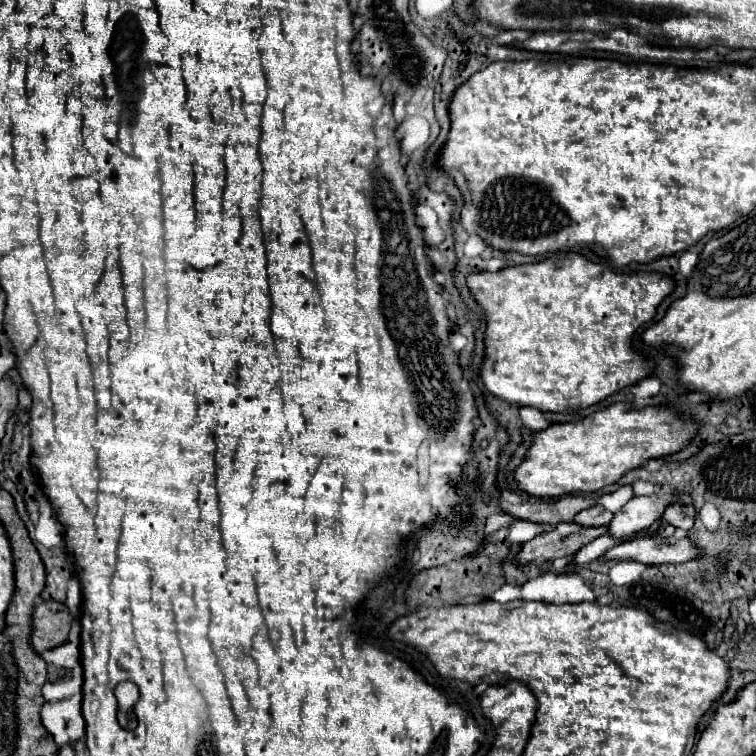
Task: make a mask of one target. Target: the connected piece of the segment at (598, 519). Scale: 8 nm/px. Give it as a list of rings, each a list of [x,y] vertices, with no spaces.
[[[596,504],[596,506],[590,506],[590,508],[582,510],[582,512],[578,512],[574,522],[584,526],[584,528],[588,528],[588,526],[604,526],[604,524],[612,522],[612,516],[614,516],[612,512],[608,512],[600,504]]]

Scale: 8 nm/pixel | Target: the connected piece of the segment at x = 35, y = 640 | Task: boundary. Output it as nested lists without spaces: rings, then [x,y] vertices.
[[[38,602],[32,612],[30,646],[42,654],[66,642],[70,632],[70,612],[60,602]]]

